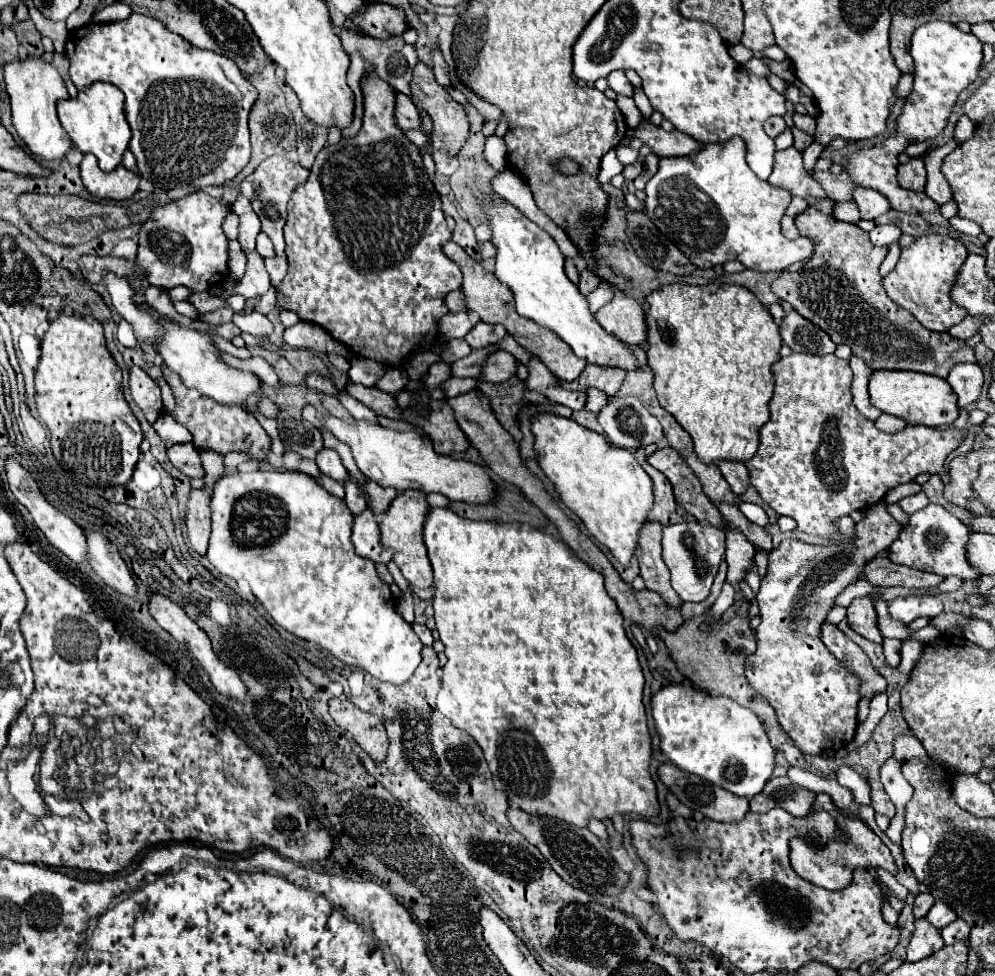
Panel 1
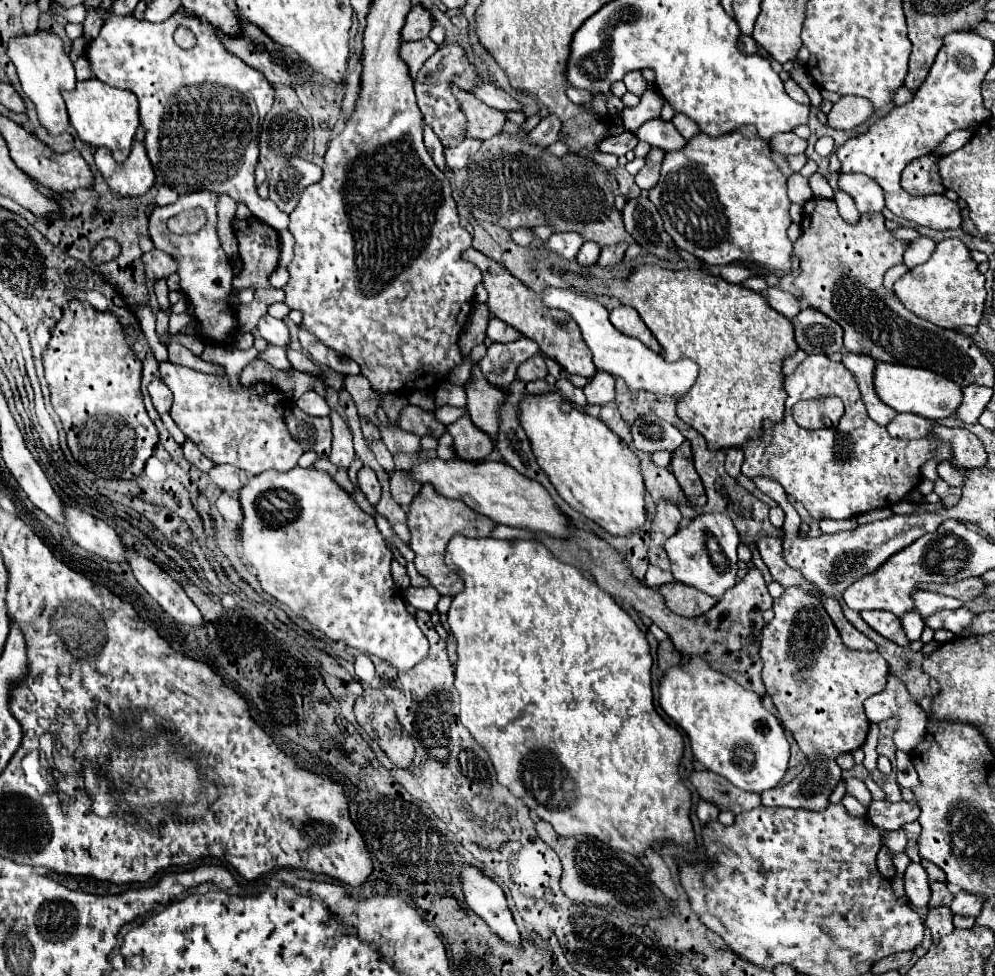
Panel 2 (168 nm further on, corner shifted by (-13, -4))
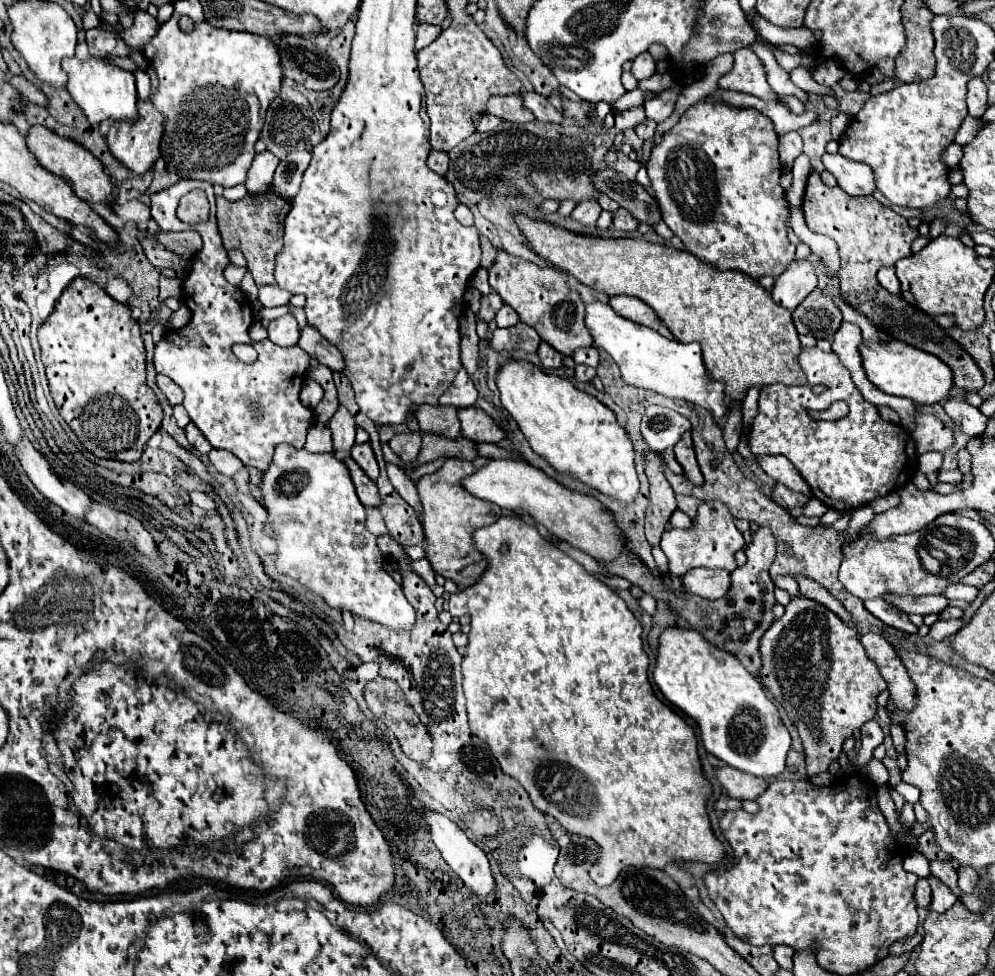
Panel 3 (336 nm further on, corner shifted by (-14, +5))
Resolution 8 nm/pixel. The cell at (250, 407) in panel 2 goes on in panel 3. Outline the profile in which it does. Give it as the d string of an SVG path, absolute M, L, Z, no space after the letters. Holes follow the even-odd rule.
M180 180L152 194L150 200L152 218L158 222L160 230L194 230L204 242L200 256L196 256L190 266L182 292L182 302L192 310L192 318L184 328L170 330L160 342L156 342L156 372L172 378L182 388L190 420L214 448L232 452L246 466L266 470L272 462L274 448L280 442L304 448L308 428L316 422L314 412L298 398L310 356L300 346L282 348L270 342L267 329L261 322L255 322L250 327L254 320L252 304L246 302L244 292L238 286L232 286L222 274L228 264L228 252L222 246L216 226L216 200L210 182ZM196 188L204 190L210 200L210 220L202 224L184 224L176 218L176 206L184 194ZM172 334L178 338L172 338ZM236 342L252 344L258 352L258 360L252 364L240 362L232 354L232 346Z

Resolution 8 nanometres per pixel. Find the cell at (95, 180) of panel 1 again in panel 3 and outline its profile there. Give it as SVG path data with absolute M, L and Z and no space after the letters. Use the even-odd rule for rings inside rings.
M138 100L138 118L136 120L122 120L116 122L106 140L108 140L108 148L110 152L132 172L136 174L144 174L148 172L154 162L160 158L160 140L164 134L164 116L152 106L150 100Z

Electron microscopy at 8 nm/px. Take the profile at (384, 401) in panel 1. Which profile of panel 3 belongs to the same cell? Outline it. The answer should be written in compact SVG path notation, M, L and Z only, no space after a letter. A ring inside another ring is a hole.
M424 404L416 412L416 420L420 424L422 432L440 434L446 438L456 440L460 434L460 420L458 420L458 408L454 406L430 406Z

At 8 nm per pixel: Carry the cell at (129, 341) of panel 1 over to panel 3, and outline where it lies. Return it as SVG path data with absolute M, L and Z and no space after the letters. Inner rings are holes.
M306 378L304 380L304 386L302 386L302 392L300 392L300 400L302 400L302 404L308 406L308 408L316 408L318 402L322 400L322 396L324 396L322 386L318 386L318 382Z

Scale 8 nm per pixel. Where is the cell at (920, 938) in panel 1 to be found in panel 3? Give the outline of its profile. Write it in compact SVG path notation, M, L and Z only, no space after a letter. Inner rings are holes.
M928 876L928 882L932 886L932 904L930 904L930 910L934 910L934 912L946 912L956 902L956 896L938 878Z

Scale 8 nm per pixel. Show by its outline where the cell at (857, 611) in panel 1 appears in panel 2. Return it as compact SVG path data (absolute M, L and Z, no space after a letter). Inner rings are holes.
M863 611L861 617L871 629L875 629L885 639L889 639L901 647L909 645L909 639L905 637L905 633L901 629L901 621L897 615L893 615L889 611Z

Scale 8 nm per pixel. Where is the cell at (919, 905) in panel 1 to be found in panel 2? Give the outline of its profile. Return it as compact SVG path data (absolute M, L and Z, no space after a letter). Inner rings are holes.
M931 883L931 901L929 907L949 907L949 903L953 901L951 891L947 889L945 883Z

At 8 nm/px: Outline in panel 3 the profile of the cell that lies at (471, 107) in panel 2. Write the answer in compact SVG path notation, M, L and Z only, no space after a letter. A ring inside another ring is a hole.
M522 94L490 98L486 112L500 114L500 118L504 118L506 122L532 122L534 120L534 114L522 104Z

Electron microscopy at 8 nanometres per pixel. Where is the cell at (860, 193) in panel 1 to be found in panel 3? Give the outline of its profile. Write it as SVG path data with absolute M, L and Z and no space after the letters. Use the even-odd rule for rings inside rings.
M826 152L822 156L822 164L838 180L838 186L852 196L868 196L876 190L872 168L862 162L844 158L838 152L836 154Z

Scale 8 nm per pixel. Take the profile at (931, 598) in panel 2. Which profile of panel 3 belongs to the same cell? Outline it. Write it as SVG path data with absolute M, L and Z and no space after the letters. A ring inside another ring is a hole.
M950 584L950 588L946 588L944 592L944 596L950 600L966 600L966 602L972 602L976 594L978 594L978 588L968 584Z

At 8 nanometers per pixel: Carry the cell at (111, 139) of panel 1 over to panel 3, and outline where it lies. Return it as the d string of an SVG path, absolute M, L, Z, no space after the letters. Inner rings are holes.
M76 56L64 58L62 68L68 72L68 92L72 94L74 102L82 108L82 112L88 116L90 124L100 124L106 118L114 120L134 120L136 114L136 80L134 74L128 70L118 68L110 60L102 58L86 58L78 60Z

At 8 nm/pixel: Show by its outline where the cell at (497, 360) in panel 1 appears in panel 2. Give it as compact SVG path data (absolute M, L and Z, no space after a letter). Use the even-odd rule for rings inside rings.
M535 355L535 357L527 359L527 361L521 363L519 369L517 369L517 379L521 379L523 383L543 379L545 375L547 375L547 367L545 367L545 361L543 361L541 355Z

